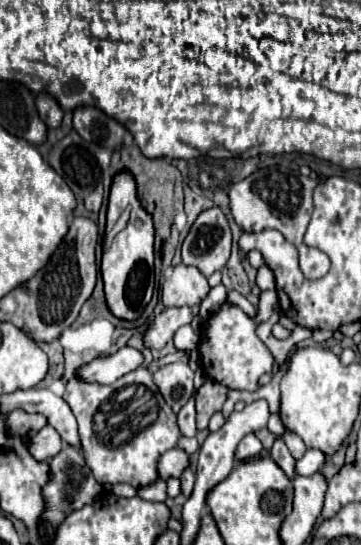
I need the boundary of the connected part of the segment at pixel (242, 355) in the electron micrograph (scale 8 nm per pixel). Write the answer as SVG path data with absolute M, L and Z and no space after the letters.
M265 290L259 295L259 303L256 307L256 316L245 315L243 309L239 307L227 307L223 305L209 321L205 327L205 333L201 337L199 345L199 357L201 357L201 367L205 375L215 379L217 383L229 387L229 389L245 389L245 391L255 391L257 381L263 373L269 373L273 369L273 355L265 347L265 343L257 336L257 325L270 318L274 306L278 303L276 290Z

